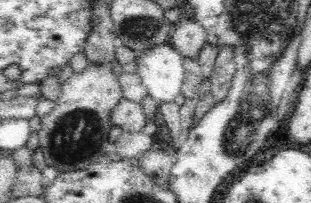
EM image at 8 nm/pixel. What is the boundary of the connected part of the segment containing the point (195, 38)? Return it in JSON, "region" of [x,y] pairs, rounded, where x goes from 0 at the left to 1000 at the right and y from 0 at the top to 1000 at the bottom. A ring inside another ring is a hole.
{"region":[[[611,94],[579,99],[553,143],[543,217],[588,286],[633,291],[640,246],[666,212],[653,123]]]}

